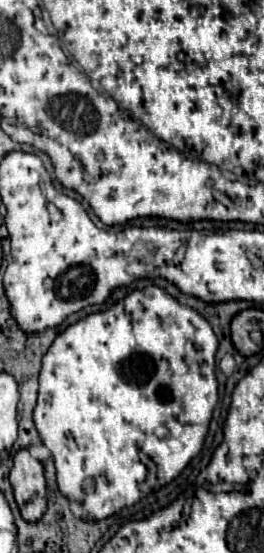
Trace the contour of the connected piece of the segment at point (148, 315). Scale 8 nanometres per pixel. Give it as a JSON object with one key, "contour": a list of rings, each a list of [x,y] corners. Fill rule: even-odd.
{"contour":[[[147,286],[143,290],[133,290],[123,300],[113,304],[109,310],[89,314],[89,316],[77,320],[75,324],[67,326],[61,334],[57,334],[51,348],[43,356],[43,366],[41,366],[41,374],[39,374],[39,400],[37,400],[35,412],[33,412],[33,420],[35,420],[35,426],[39,430],[39,436],[43,438],[43,444],[53,454],[59,490],[65,496],[69,496],[69,500],[81,502],[81,506],[87,510],[85,518],[101,520],[101,518],[107,518],[107,516],[119,512],[125,506],[139,502],[157,484],[167,484],[175,476],[179,476],[179,472],[189,464],[189,460],[201,450],[209,422],[211,422],[213,408],[217,404],[215,352],[217,352],[217,336],[213,334],[209,322],[199,312],[195,312],[193,308],[179,304],[173,296],[169,296],[159,286]],[[143,458],[149,458],[155,464],[155,478],[153,480],[147,478],[149,470],[147,470]]]}

